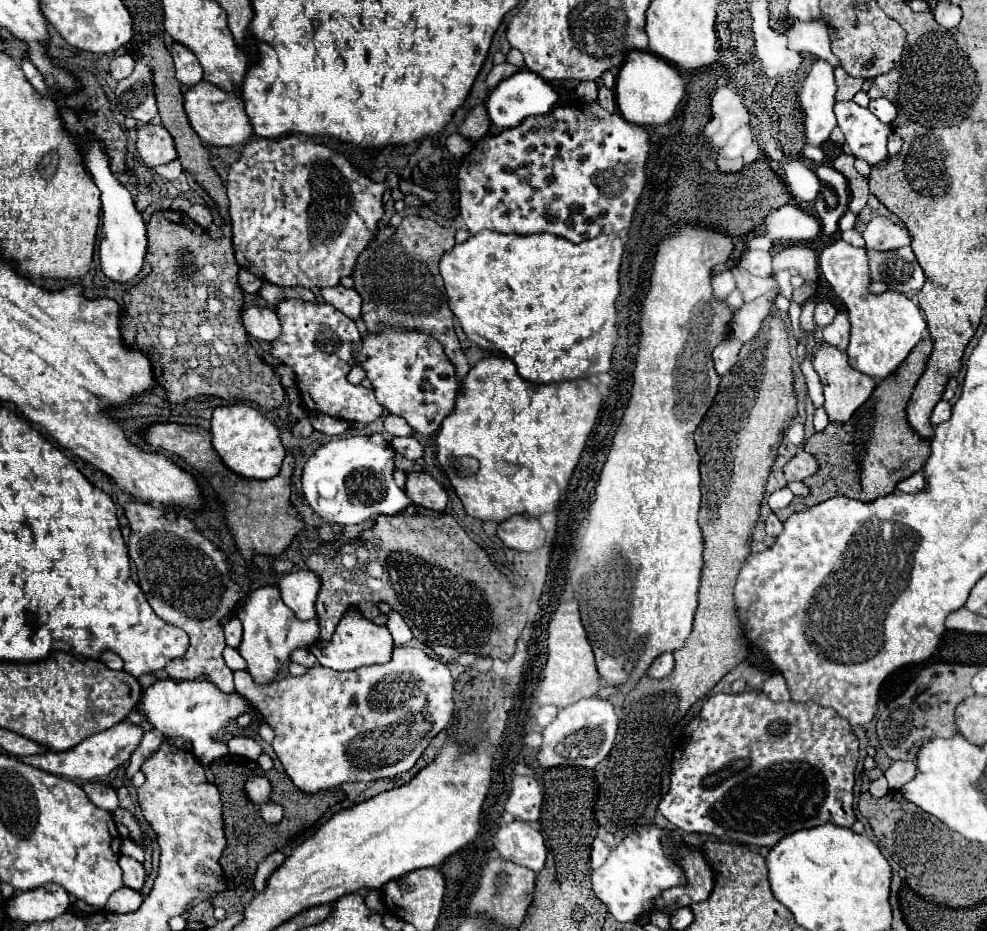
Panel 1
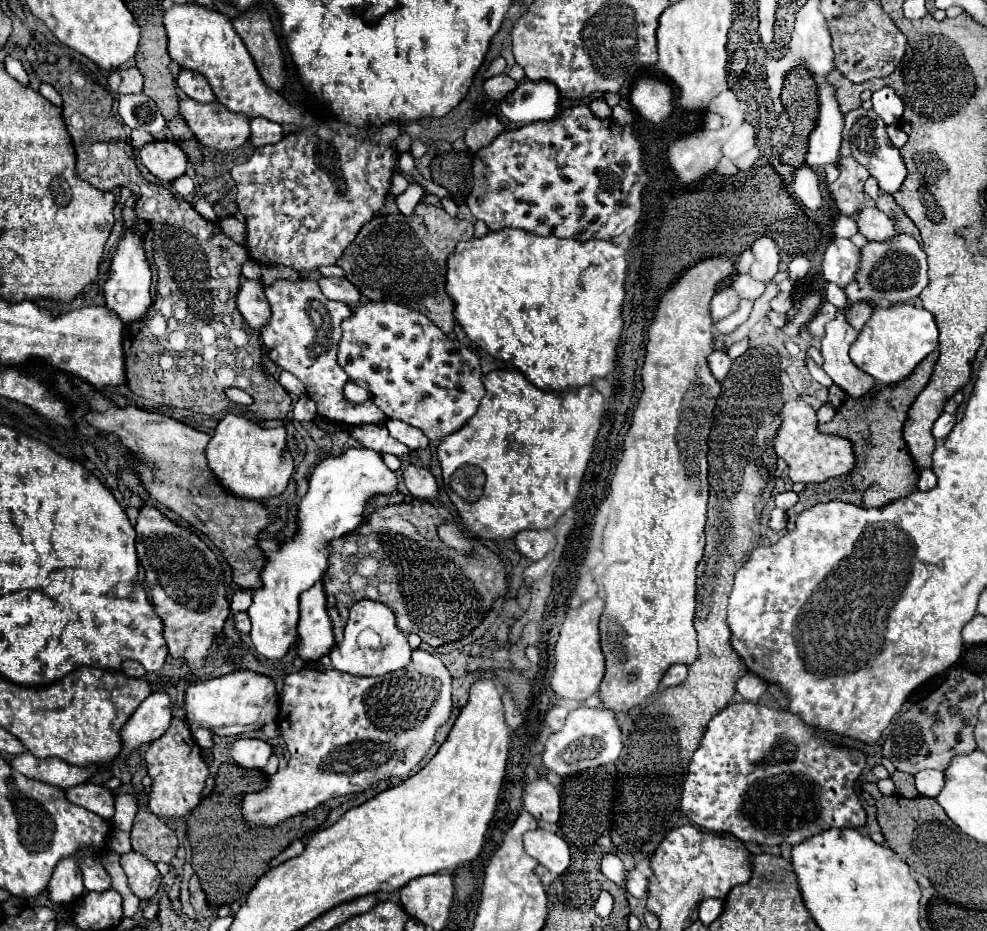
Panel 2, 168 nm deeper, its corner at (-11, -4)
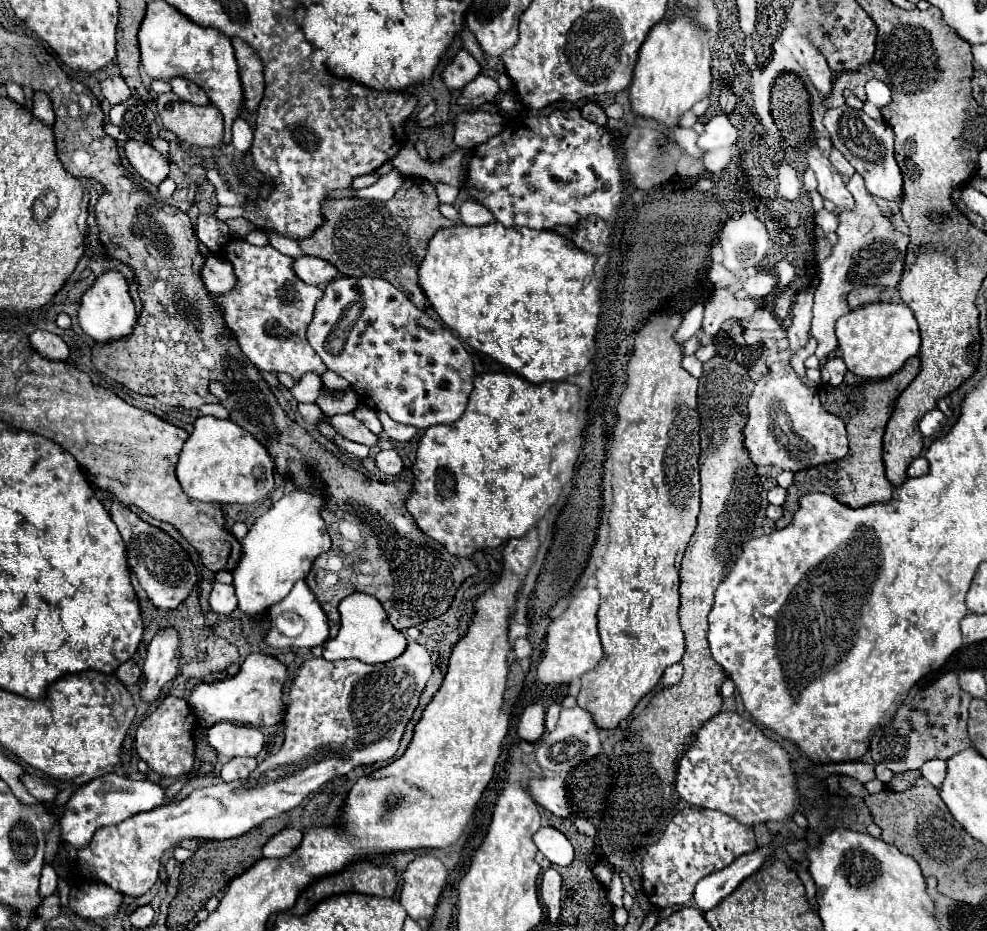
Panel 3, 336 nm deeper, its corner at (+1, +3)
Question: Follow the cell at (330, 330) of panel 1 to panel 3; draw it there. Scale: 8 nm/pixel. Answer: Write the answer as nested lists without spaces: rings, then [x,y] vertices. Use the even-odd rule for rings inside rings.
[[[232,237],[222,247],[220,255],[232,263],[236,285],[228,293],[210,293],[210,297],[222,311],[224,327],[232,339],[238,341],[240,351],[252,361],[252,365],[268,373],[290,373],[296,381],[300,381],[306,371],[324,373],[324,363],[306,341],[306,327],[322,289],[300,281],[292,271],[292,261],[272,245],[256,247],[246,239]]]

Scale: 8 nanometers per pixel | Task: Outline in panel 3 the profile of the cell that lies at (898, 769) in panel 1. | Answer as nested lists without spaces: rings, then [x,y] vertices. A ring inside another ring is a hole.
[[[930,759],[922,765],[922,775],[934,785],[934,787],[940,787],[944,777],[946,777],[946,769],[948,769],[948,763],[942,761],[942,759]]]

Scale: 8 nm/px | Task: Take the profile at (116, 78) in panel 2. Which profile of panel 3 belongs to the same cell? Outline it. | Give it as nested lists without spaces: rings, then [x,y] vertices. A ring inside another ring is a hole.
[[[114,75],[114,77],[108,77],[106,81],[102,81],[102,95],[110,101],[110,105],[124,103],[132,97],[130,87],[126,85],[126,81],[120,75]]]

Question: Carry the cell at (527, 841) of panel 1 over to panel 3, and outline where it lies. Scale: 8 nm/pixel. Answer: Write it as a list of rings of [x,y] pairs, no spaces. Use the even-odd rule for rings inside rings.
[[[542,827],[534,835],[534,843],[536,843],[538,851],[542,851],[550,859],[552,865],[568,867],[574,859],[574,849],[572,849],[570,841],[566,839],[564,833],[560,833],[554,827]]]

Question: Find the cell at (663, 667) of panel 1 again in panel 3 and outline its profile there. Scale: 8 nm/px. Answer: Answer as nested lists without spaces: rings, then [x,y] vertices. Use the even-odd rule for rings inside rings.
[[[676,663],[676,665],[672,665],[672,667],[668,667],[666,671],[664,671],[664,677],[662,677],[662,685],[666,687],[666,685],[676,685],[680,679],[682,679],[682,663]]]

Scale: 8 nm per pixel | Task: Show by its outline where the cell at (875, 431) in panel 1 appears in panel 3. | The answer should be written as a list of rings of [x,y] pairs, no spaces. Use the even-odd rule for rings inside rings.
[[[910,357],[906,361],[904,369],[900,369],[900,373],[894,373],[892,377],[888,377],[884,381],[862,381],[862,377],[856,377],[854,373],[846,373],[844,381],[838,387],[832,387],[828,383],[820,385],[818,395],[820,395],[824,409],[842,417],[842,421],[846,423],[850,453],[844,459],[824,463],[818,467],[810,467],[806,471],[796,473],[794,485],[788,489],[788,497],[784,503],[784,517],[780,521],[776,521],[776,529],[782,529],[792,521],[792,515],[798,509],[800,497],[808,495],[812,491],[828,493],[828,495],[836,497],[840,503],[854,507],[854,509],[872,505],[872,503],[888,503],[890,501],[894,487],[890,485],[890,481],[886,481],[886,471],[884,471],[884,461],[882,461],[882,435],[884,435],[884,427],[892,415],[896,399],[916,379],[918,371],[920,371],[920,359]]]

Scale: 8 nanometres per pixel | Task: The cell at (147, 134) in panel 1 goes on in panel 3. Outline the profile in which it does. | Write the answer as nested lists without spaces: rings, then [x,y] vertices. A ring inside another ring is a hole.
[[[126,141],[124,145],[126,157],[132,165],[132,169],[146,179],[152,185],[162,183],[168,177],[168,169],[170,165],[166,163],[166,159],[148,143],[138,143],[138,141]]]

